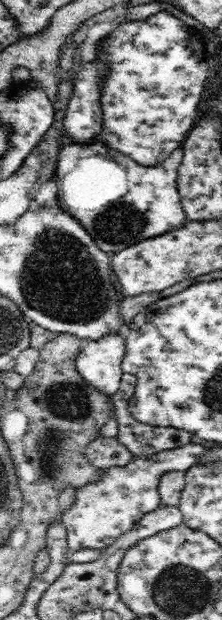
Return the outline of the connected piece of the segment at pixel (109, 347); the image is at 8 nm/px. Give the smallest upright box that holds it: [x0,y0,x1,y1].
[76,331,125,398]

